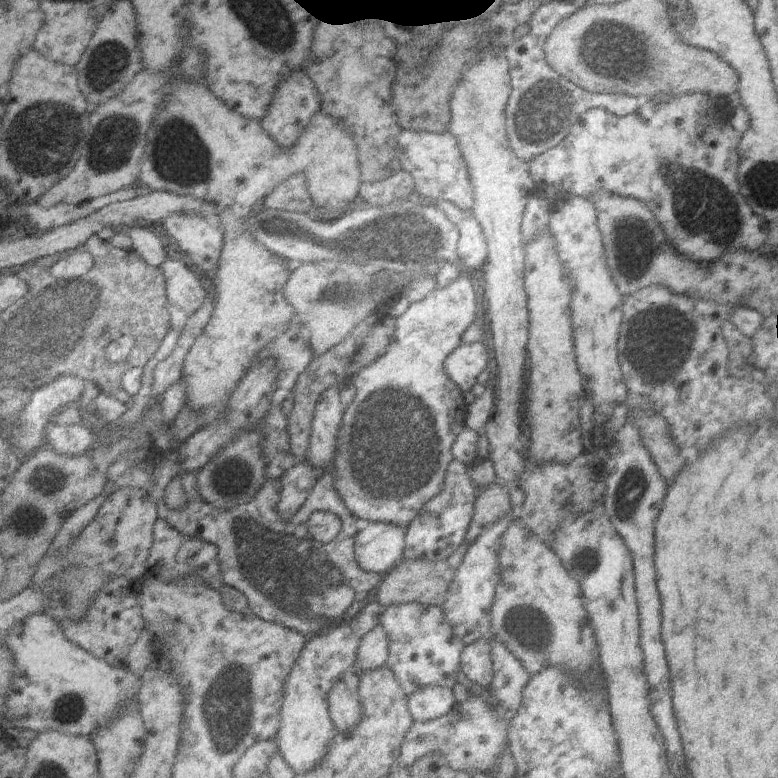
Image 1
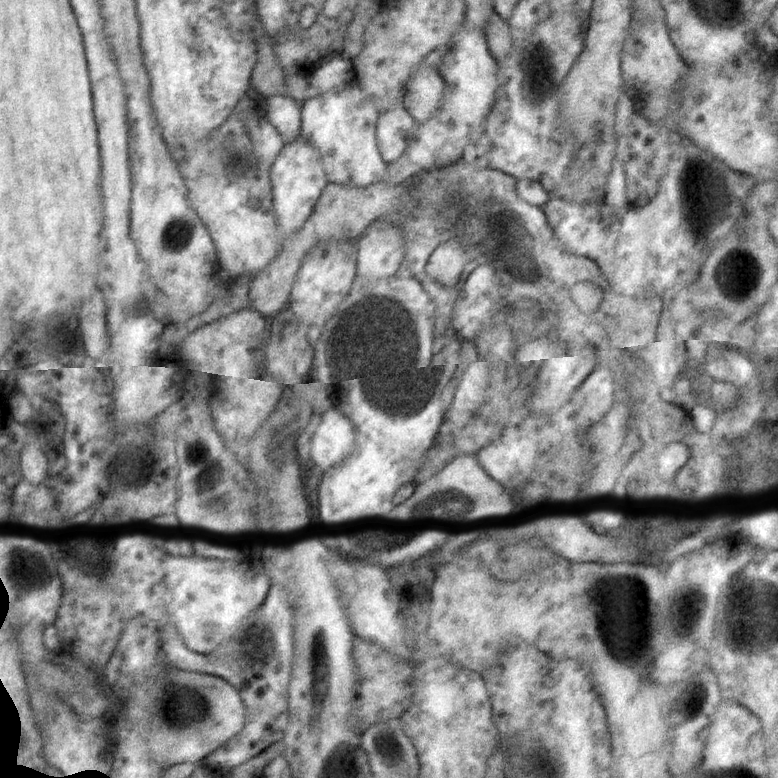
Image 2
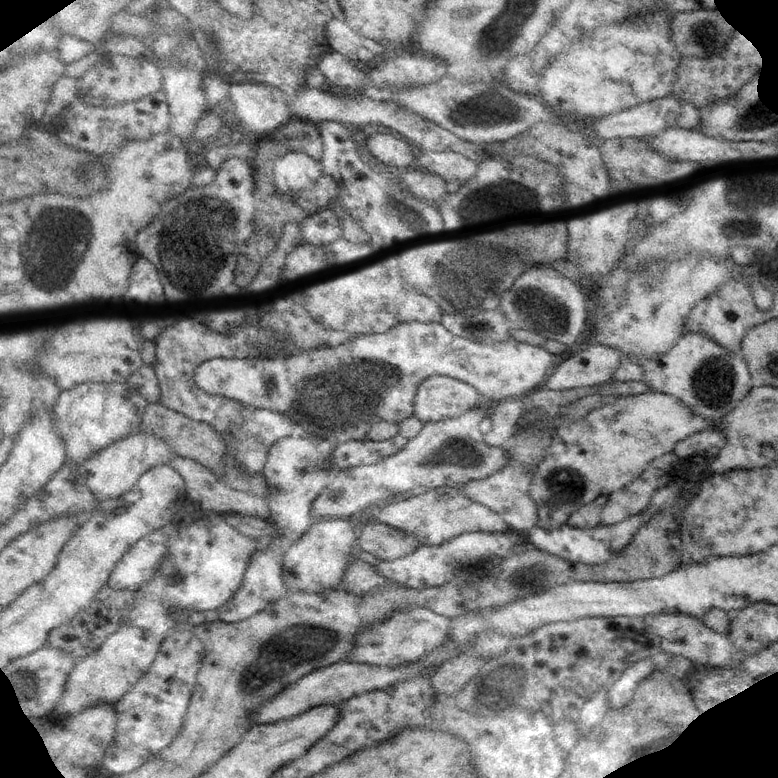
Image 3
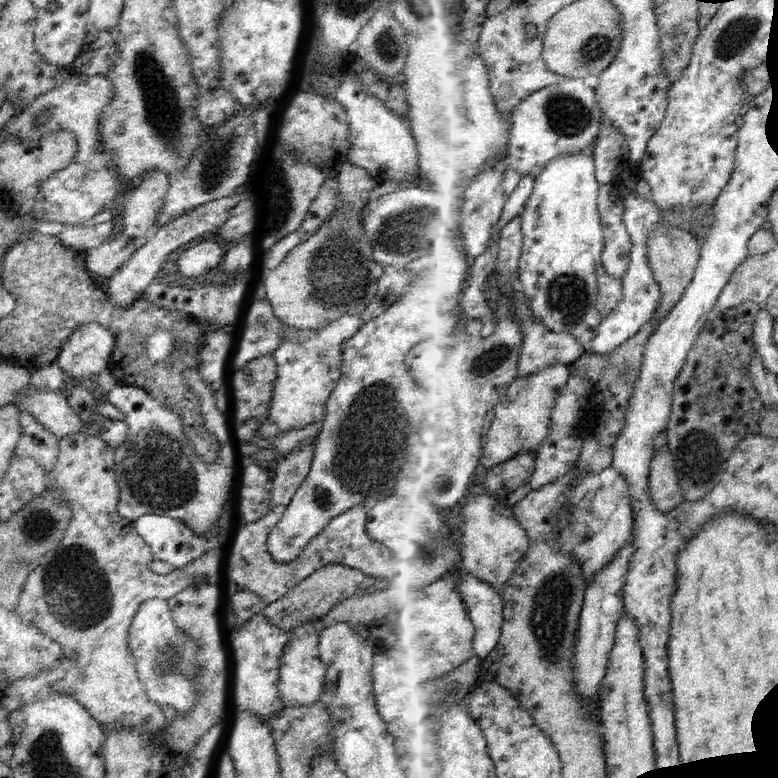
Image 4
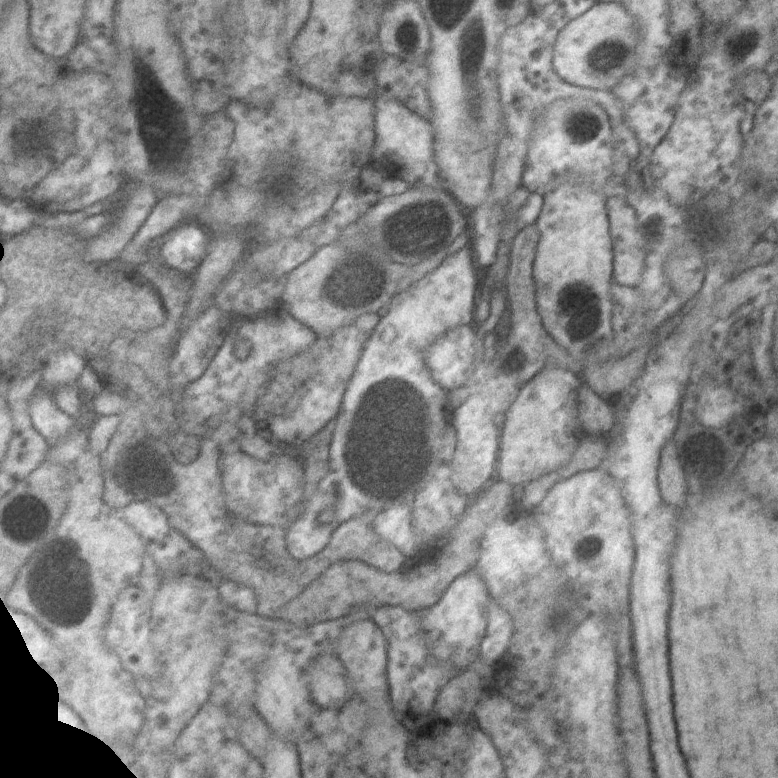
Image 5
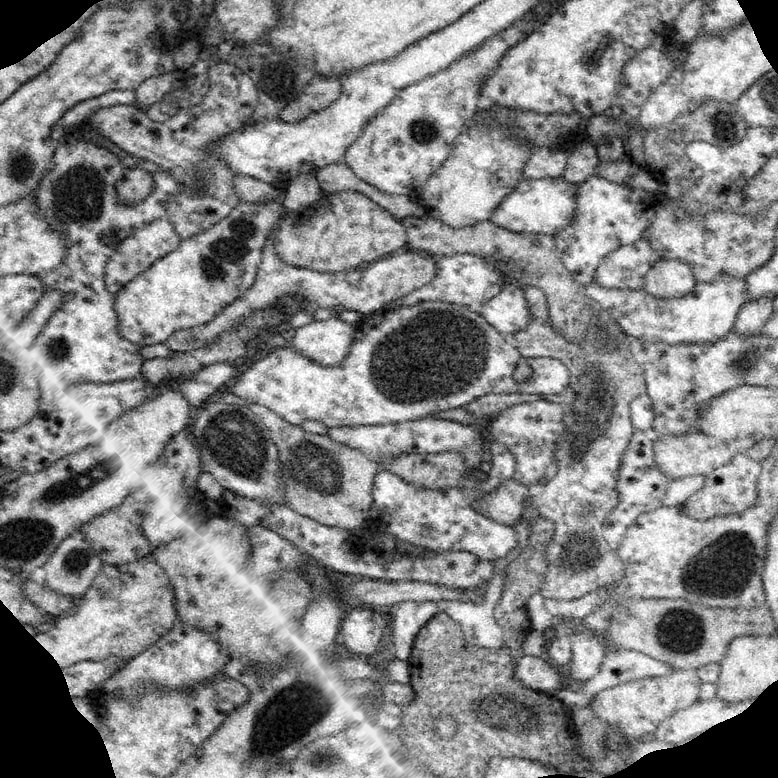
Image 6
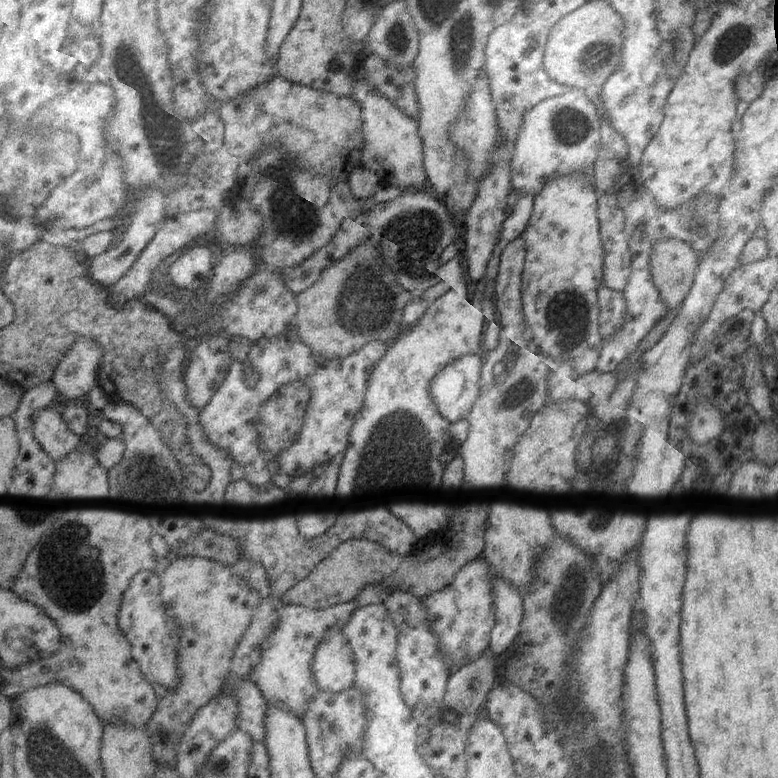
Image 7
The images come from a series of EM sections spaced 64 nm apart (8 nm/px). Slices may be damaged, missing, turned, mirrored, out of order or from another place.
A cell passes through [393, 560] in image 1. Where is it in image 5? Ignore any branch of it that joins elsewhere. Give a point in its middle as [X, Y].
[393, 526]

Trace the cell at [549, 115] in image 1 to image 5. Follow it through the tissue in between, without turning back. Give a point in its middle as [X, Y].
[528, 85]

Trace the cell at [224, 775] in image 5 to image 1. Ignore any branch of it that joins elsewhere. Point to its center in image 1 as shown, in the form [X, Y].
[255, 764]

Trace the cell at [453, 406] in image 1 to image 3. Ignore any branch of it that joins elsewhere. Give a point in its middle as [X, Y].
[345, 393]

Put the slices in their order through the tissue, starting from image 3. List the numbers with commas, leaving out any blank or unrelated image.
3, 4, 7, 5, 6, 2, 1

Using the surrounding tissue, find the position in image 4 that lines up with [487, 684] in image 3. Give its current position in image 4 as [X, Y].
[690, 468]

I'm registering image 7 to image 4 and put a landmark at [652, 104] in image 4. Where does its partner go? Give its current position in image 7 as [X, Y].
[650, 111]

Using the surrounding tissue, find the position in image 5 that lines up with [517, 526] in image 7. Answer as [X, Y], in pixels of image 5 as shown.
[506, 547]

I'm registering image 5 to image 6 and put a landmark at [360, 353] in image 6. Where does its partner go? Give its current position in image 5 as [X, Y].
[428, 383]

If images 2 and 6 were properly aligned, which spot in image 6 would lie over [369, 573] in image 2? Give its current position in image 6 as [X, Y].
[193, 456]

